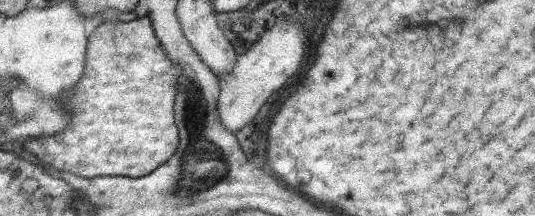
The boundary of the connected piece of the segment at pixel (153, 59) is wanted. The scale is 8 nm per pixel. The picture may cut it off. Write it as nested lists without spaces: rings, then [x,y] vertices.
[[[138,17],[129,22],[120,22],[112,18],[105,20],[88,38],[87,58],[85,61],[86,67],[83,77],[73,85],[71,91],[63,91],[63,94],[55,101],[59,102],[61,106],[63,106],[63,103],[67,103],[67,107],[63,108],[67,111],[73,111],[73,123],[67,127],[69,131],[59,131],[55,135],[46,135],[45,138],[23,138],[20,141],[27,145],[25,149],[29,149],[30,152],[40,157],[43,162],[50,164],[52,170],[56,173],[69,171],[73,175],[89,179],[103,176],[121,176],[133,179],[153,173],[161,164],[169,161],[169,158],[172,158],[180,147],[180,130],[175,122],[175,105],[173,105],[173,101],[176,99],[175,93],[177,93],[177,77],[181,75],[180,65],[174,63],[173,59],[169,59],[168,55],[165,54],[165,49],[161,46],[160,39],[157,38],[156,31],[154,31],[152,19],[149,17]]]

